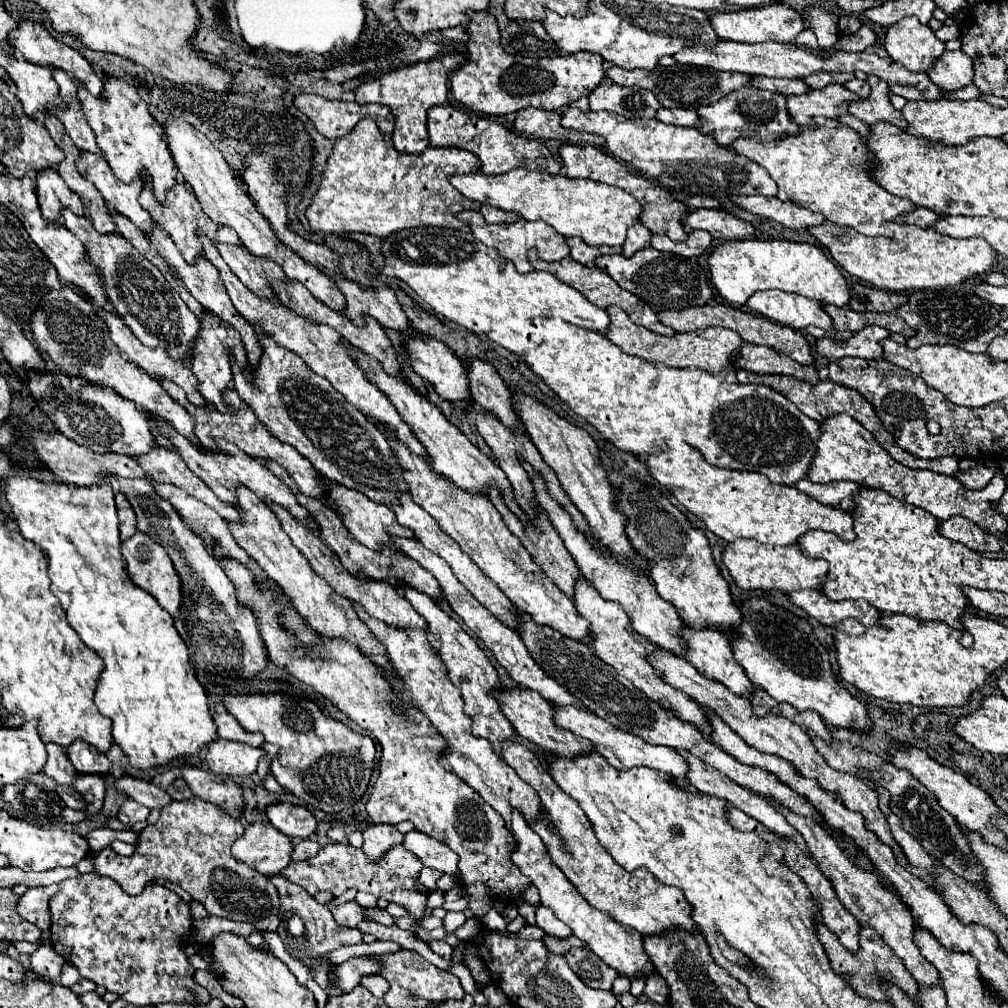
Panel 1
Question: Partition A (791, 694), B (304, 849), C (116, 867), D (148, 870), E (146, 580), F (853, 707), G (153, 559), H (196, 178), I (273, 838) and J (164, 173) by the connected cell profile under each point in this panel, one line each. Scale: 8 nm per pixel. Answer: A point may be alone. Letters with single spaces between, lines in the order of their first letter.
A F
B
C D
E G
H
I
J

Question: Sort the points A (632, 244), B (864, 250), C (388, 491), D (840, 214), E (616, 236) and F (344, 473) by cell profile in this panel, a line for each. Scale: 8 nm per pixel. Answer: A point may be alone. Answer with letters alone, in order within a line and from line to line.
A
B
C F
D
E

